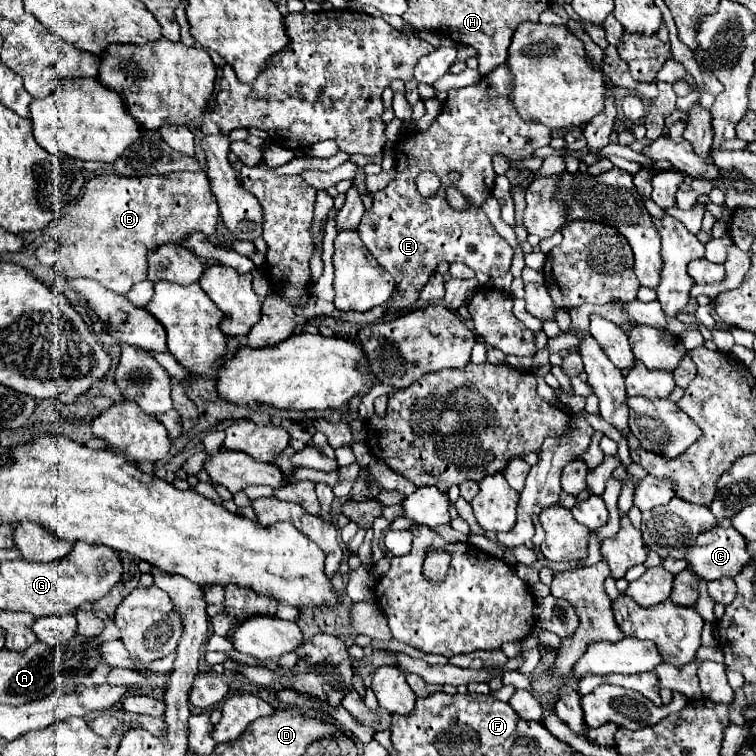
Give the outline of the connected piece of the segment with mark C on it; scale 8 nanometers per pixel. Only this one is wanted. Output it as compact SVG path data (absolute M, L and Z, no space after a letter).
M732 527L702 531L684 555L684 561L692 567L692 571L706 581L734 577L750 559L744 537L738 531L732 531Z

